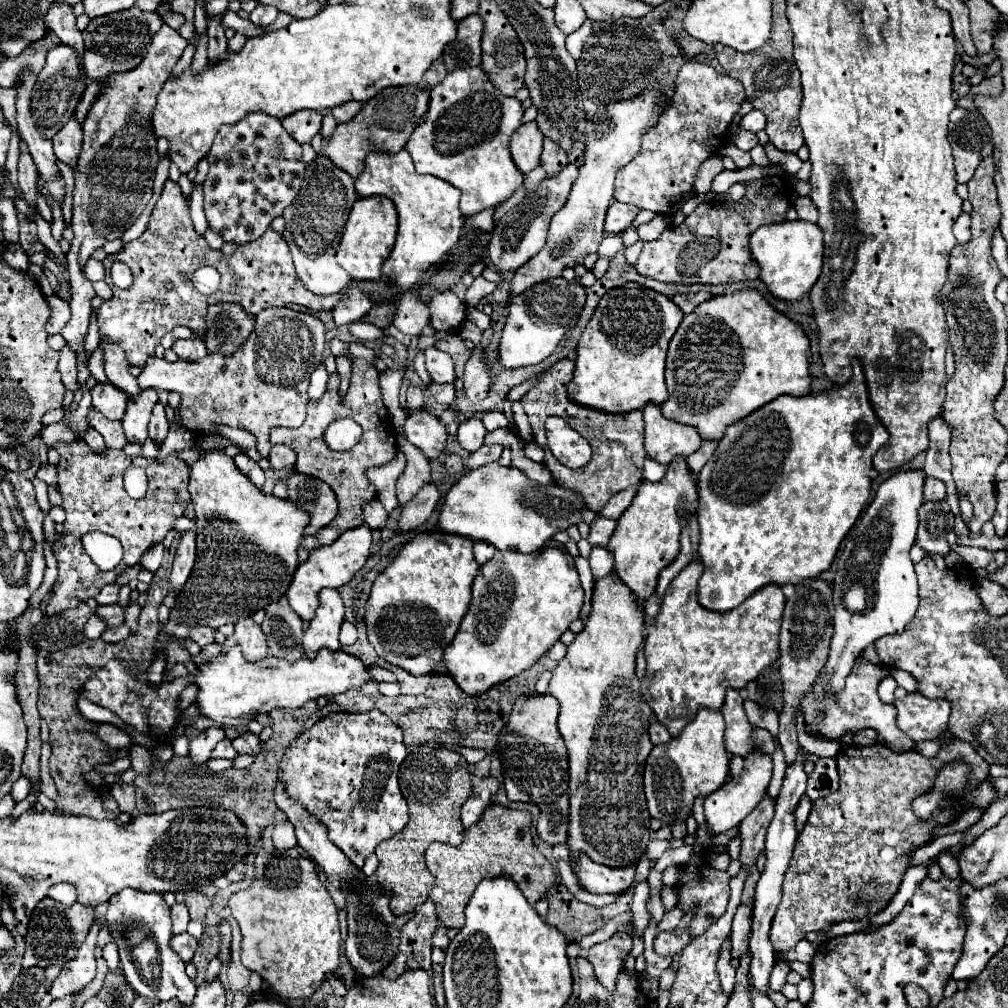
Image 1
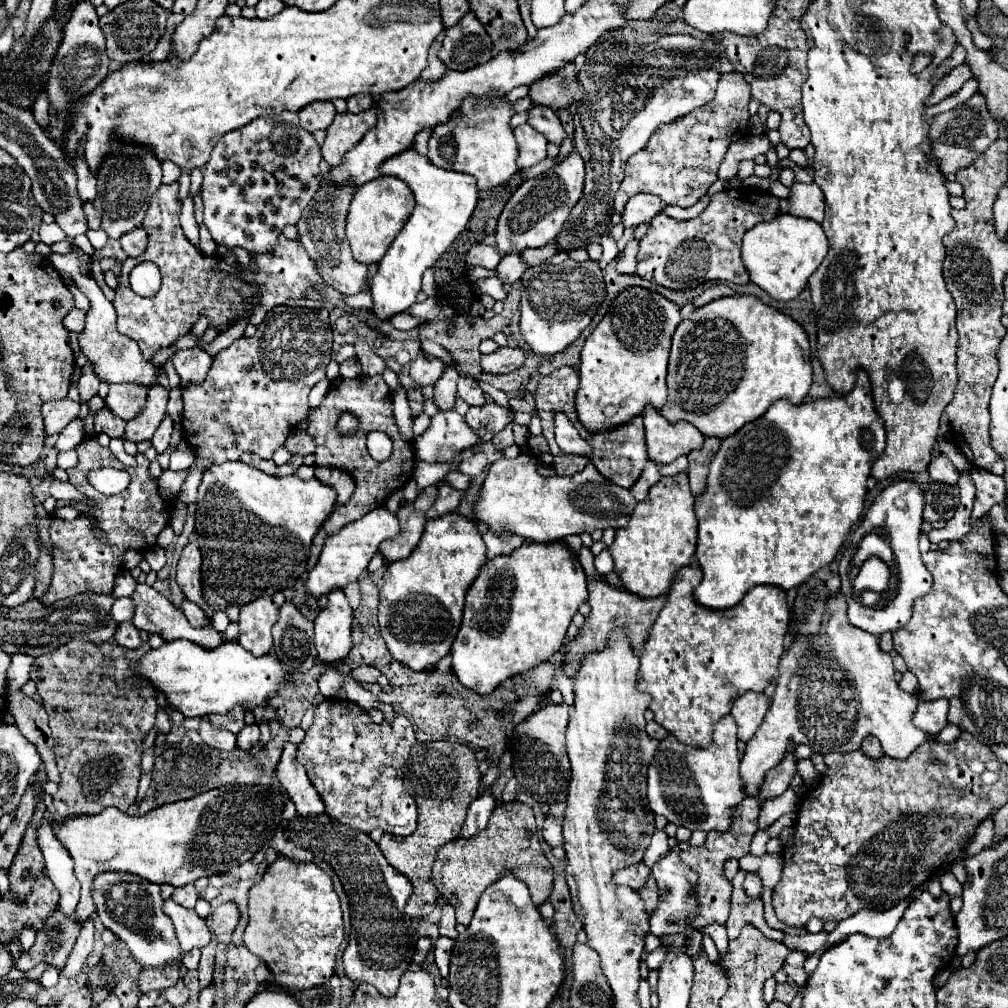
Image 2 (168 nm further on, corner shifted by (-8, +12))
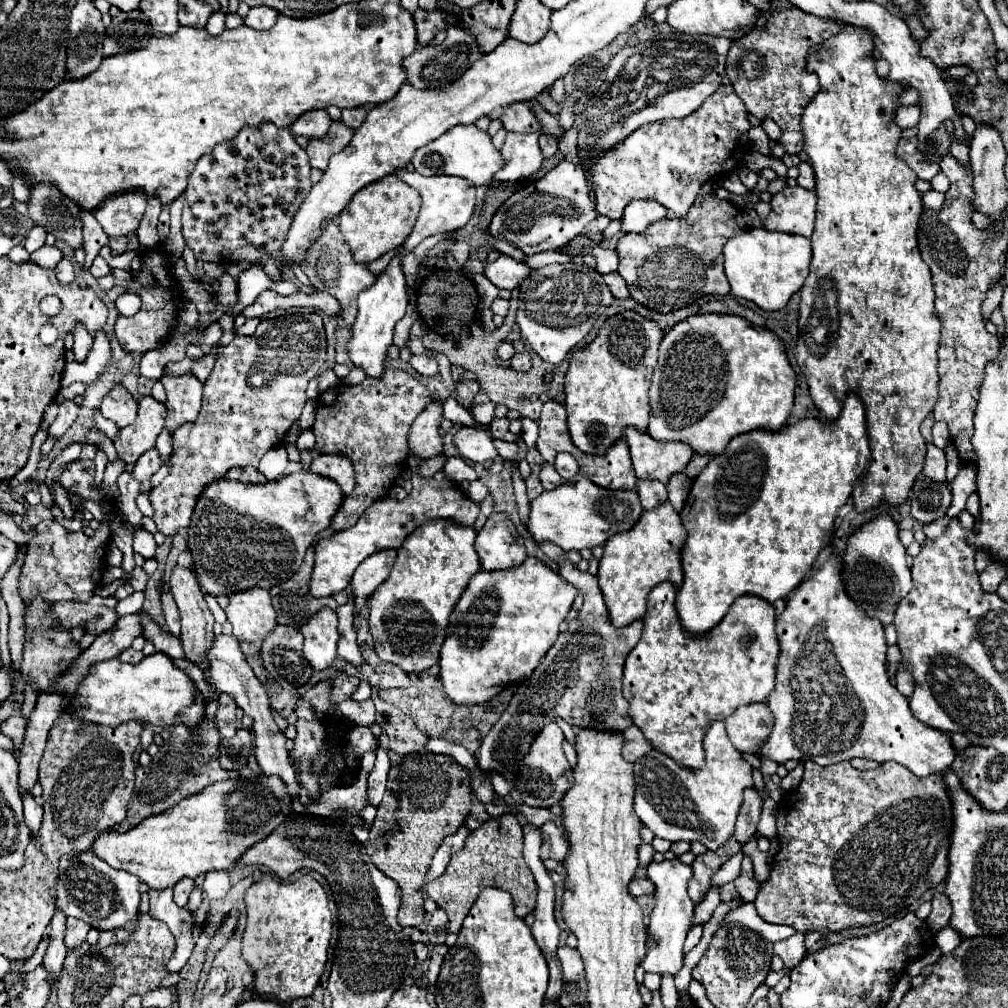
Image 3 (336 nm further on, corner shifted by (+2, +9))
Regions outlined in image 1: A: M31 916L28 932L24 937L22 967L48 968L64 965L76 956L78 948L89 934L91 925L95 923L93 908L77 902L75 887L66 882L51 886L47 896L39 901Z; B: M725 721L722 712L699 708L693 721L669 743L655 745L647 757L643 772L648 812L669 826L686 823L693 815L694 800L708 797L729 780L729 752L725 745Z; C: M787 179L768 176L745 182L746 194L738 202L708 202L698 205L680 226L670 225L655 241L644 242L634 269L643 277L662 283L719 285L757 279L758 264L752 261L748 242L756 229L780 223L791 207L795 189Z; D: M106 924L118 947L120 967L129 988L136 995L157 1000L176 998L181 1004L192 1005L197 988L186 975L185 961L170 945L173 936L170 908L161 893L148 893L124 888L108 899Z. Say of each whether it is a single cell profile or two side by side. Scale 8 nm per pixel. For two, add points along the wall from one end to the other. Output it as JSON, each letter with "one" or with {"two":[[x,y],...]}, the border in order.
{"A":{"two":[[47,896],[67,905],[74,904],[76,901]]},"B":"one","C":"one","D":"one"}

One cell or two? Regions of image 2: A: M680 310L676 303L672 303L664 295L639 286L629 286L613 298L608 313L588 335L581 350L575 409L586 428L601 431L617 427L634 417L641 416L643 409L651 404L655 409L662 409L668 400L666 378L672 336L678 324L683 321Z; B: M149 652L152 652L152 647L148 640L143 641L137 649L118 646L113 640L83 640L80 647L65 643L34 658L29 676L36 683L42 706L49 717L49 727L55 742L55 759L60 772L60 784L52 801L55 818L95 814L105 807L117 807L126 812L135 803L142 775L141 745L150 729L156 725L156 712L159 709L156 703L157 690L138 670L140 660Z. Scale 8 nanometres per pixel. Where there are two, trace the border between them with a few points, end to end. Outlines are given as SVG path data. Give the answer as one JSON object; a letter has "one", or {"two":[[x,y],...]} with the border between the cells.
{"A":"one","B":"one"}

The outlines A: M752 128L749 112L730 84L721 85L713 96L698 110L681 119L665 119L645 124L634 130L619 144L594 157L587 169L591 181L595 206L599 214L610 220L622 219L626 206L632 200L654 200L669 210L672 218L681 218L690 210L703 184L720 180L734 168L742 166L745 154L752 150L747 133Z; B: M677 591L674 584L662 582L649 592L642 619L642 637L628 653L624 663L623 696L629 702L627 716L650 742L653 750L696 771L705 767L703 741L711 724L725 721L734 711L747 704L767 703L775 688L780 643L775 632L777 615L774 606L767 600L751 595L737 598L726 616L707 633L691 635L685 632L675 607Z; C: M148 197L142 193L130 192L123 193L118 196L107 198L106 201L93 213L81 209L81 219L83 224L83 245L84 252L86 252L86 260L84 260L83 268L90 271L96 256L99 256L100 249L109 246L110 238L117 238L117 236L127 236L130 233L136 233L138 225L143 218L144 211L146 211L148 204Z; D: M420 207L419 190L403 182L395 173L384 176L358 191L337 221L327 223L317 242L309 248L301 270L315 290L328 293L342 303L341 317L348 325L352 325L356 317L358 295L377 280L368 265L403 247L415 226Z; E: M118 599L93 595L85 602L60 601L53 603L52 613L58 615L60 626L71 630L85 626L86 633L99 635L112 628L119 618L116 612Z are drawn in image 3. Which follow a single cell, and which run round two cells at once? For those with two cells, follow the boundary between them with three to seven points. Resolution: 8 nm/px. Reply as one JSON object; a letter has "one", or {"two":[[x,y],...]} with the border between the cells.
{"A":"one","B":"one","C":{"two":[[93,212],[93,216],[109,238]]},"D":{"two":[[336,222],[352,256],[357,261],[367,265]]},"E":"one"}

